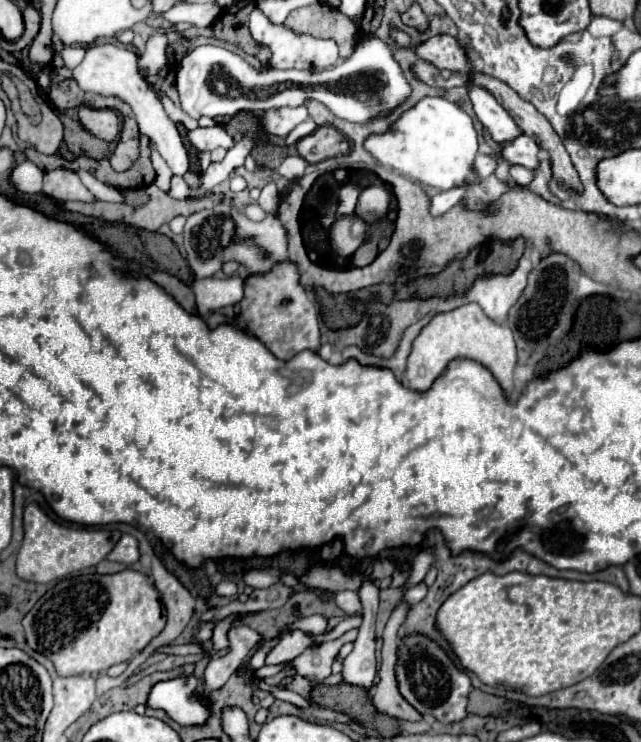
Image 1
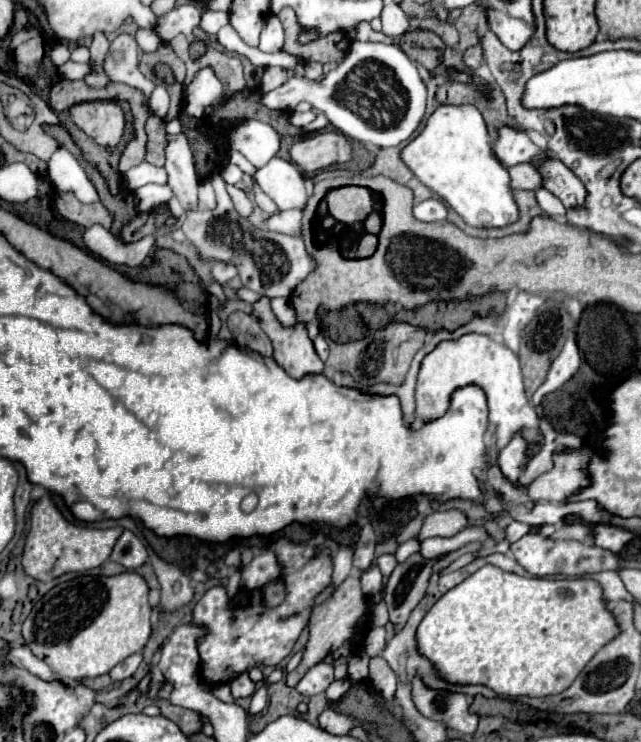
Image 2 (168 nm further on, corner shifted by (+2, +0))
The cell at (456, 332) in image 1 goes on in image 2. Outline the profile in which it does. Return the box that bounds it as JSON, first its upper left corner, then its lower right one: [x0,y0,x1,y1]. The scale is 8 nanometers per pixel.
[415,332,543,450]

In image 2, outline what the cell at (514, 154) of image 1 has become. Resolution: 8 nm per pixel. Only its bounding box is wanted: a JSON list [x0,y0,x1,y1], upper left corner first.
[537,158,585,208]

